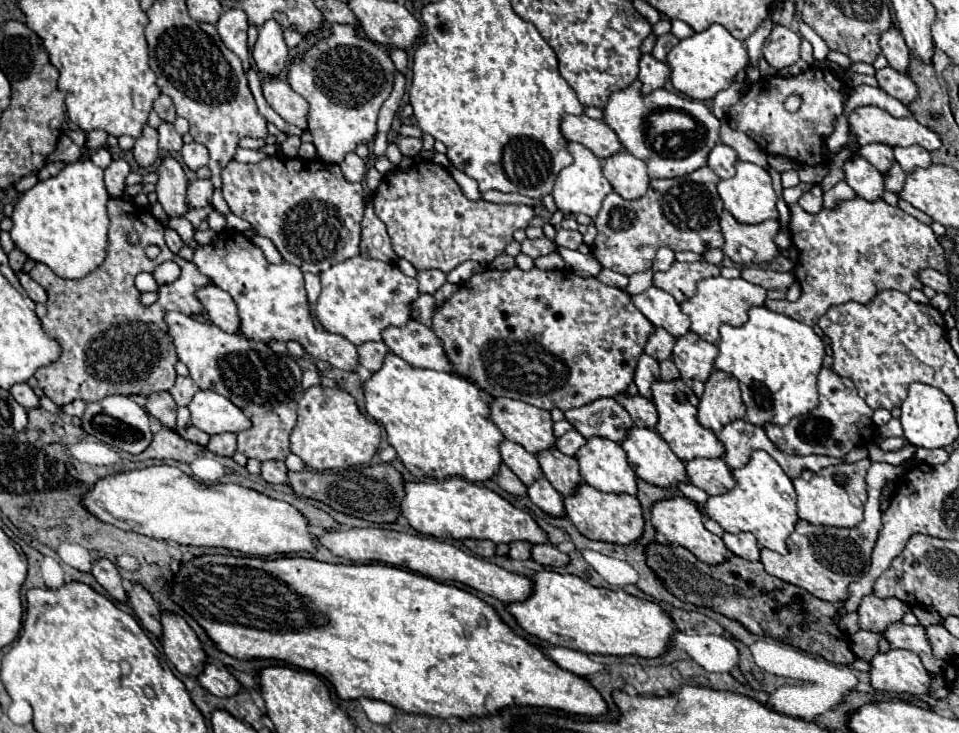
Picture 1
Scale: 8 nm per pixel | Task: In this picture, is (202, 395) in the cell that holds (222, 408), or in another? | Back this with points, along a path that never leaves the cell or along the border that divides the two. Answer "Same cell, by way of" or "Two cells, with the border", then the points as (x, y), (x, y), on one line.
Same cell, by way of (211, 402)

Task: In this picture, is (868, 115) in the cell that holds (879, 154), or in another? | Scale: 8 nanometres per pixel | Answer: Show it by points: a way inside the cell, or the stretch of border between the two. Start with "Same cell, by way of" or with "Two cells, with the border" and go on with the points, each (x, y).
Two cells, with the border (860, 147), (866, 146), (867, 144), (881, 143), (886, 144), (887, 146), (891, 146), (891, 148), (893, 148)

